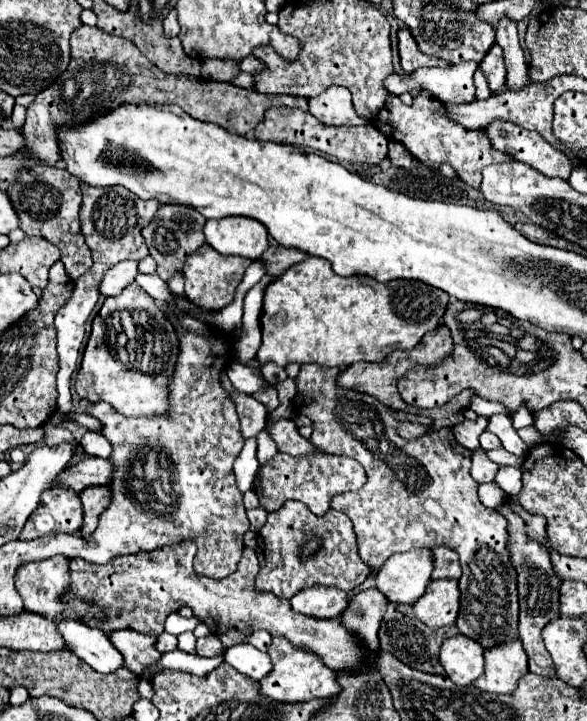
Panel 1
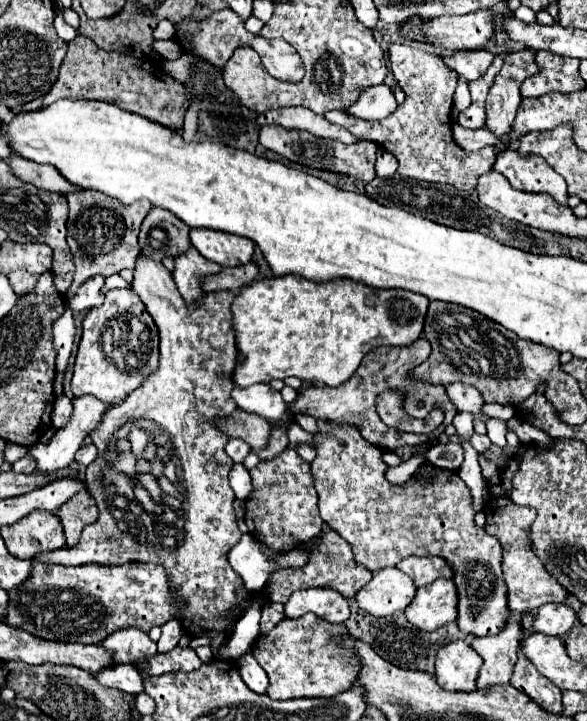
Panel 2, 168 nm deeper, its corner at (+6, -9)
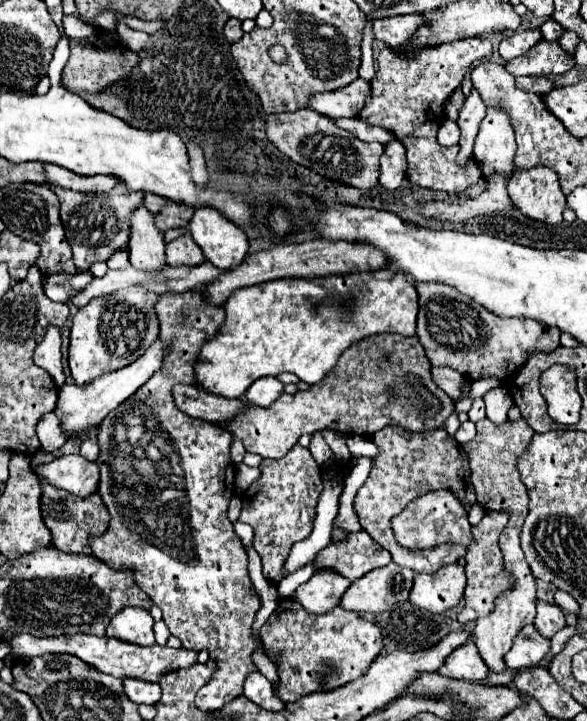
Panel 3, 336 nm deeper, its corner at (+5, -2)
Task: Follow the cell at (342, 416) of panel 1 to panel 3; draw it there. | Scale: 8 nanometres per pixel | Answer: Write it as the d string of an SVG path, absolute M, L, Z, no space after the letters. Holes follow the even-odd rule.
M445 489L429 491L413 499L399 515L391 519L391 527L397 543L407 549L433 549L441 543L457 543L469 549L469 545L475 543L471 535L471 525L467 521L465 505L451 491Z

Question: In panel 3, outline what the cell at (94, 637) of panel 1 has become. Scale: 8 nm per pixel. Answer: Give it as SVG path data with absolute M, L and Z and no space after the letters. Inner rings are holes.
M123 677L123 687L125 687L127 697L133 699L135 703L153 705L153 703L157 703L157 699L161 697L161 687L159 687L159 683L149 683L149 681L133 679L133 677Z

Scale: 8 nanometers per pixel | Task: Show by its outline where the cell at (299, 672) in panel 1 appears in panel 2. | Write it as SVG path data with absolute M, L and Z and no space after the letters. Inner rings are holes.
M314 614L302 618L284 618L274 630L252 646L254 658L266 670L270 686L268 696L272 700L290 698L332 698L348 690L360 672L360 658L342 644L342 636L350 636L344 624L330 624Z

